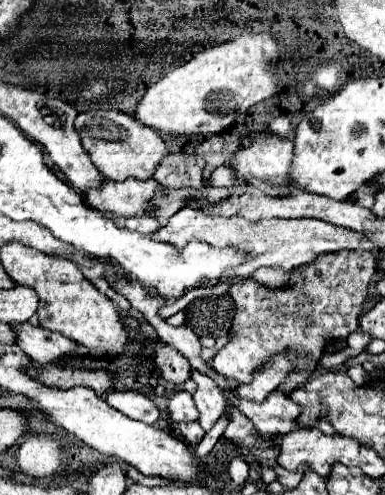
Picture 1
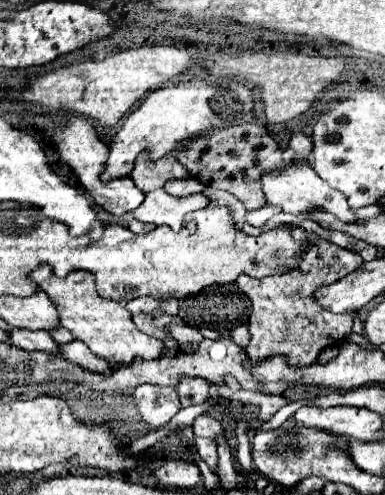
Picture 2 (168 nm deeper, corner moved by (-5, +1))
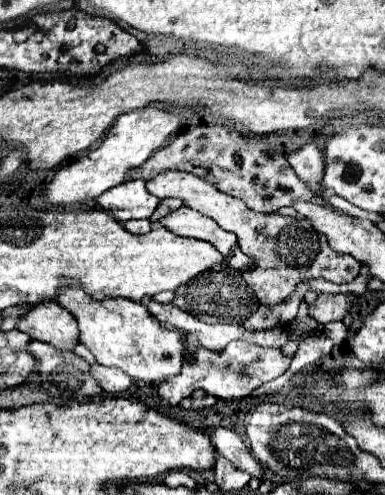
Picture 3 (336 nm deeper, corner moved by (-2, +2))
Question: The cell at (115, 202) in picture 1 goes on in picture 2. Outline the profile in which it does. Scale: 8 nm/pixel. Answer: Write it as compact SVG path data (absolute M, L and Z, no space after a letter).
M164 188L148 192L144 202L132 210L132 216L140 222L148 222L148 224L156 224L156 226L170 226L172 230L180 230L180 228L188 228L192 232L196 232L196 224L194 222L186 222L186 214L206 208L210 202L204 194L194 194L188 198L174 198L170 194L164 192Z

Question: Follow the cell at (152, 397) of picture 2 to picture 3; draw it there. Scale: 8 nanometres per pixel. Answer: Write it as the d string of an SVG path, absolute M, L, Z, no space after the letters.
M233 341L219 353L199 347L197 363L193 367L183 365L181 373L169 377L167 381L163 381L159 385L153 385L153 393L169 407L179 405L179 401L183 397L187 397L189 393L193 393L195 389L203 389L203 391L207 391L219 399L227 399L227 401L241 399L241 397L247 397L255 387L263 385L265 381L271 381L279 375L283 375L289 367L291 359L293 357L283 355L281 349L263 349L263 347L257 347L251 343L243 343L243 341Z

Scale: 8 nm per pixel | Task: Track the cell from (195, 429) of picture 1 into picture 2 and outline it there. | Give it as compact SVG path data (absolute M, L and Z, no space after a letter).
M196 438L196 448L198 448L200 458L214 472L216 470L216 448L218 448L218 444L214 440L208 440L208 438Z

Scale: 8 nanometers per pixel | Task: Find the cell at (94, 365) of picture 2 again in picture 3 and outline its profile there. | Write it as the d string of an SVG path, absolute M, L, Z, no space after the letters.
M93 363L91 371L93 371L97 383L101 385L101 389L105 393L119 393L119 391L125 391L125 389L129 389L133 385L131 377L127 373L121 373L121 369L103 367L103 365Z

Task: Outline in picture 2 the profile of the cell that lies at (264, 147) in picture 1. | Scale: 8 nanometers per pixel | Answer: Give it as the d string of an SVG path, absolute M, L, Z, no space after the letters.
M296 162L294 166L288 166L288 170L284 170L282 174L276 174L276 176L274 174L262 176L262 188L264 188L268 204L276 204L284 212L292 212L292 214L300 214L300 216L308 218L308 214L312 210L326 210L326 212L334 214L340 222L348 222L348 224L358 222L358 218L350 210L346 198L338 190L330 188L306 162Z

